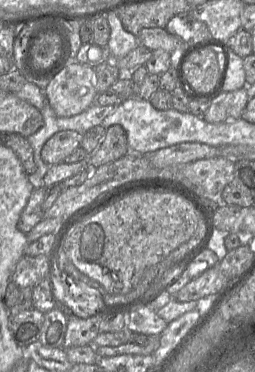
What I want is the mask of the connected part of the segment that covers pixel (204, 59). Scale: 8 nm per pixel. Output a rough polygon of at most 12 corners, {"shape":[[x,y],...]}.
{"shape":[[193,52],[183,65],[187,82],[214,92],[221,78],[216,52]]}

